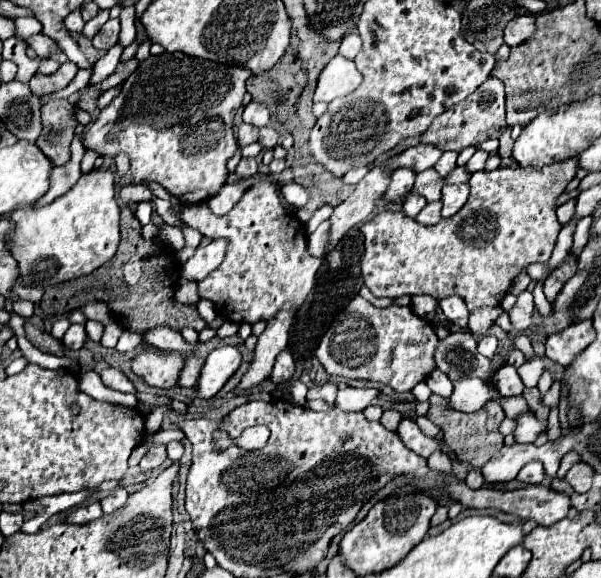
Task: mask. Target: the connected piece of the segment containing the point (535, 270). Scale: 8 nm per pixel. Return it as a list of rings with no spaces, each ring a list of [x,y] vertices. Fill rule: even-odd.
[[[536,263],[528,267],[527,274],[531,277],[532,280],[538,282],[538,281],[545,281],[550,272],[548,270],[545,271],[544,263]]]

